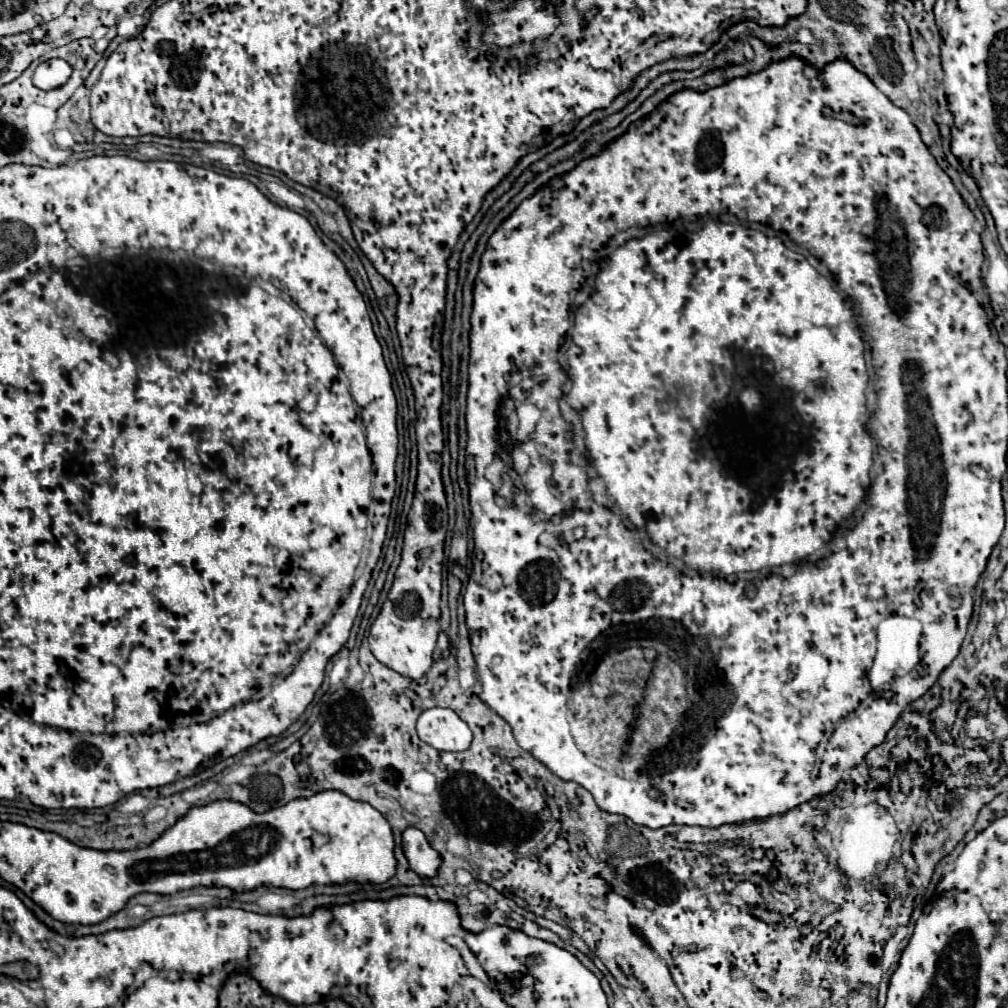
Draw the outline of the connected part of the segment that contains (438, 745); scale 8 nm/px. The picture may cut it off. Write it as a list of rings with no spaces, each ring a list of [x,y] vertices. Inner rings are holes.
[[[427,709],[417,719],[417,734],[439,751],[465,751],[473,733],[451,709]]]

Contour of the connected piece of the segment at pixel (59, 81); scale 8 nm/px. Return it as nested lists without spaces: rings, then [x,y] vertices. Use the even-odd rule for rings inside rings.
[[[49,59],[49,61],[41,63],[35,69],[33,83],[39,89],[49,91],[49,89],[61,87],[69,77],[71,77],[71,65],[67,61],[63,61],[63,59]]]

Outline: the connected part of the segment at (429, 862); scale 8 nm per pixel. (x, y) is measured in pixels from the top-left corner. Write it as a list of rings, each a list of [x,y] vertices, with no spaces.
[[[409,827],[403,833],[403,851],[405,851],[405,857],[409,859],[411,869],[423,879],[435,877],[437,869],[443,863],[439,853],[427,843],[425,835],[415,827]]]

